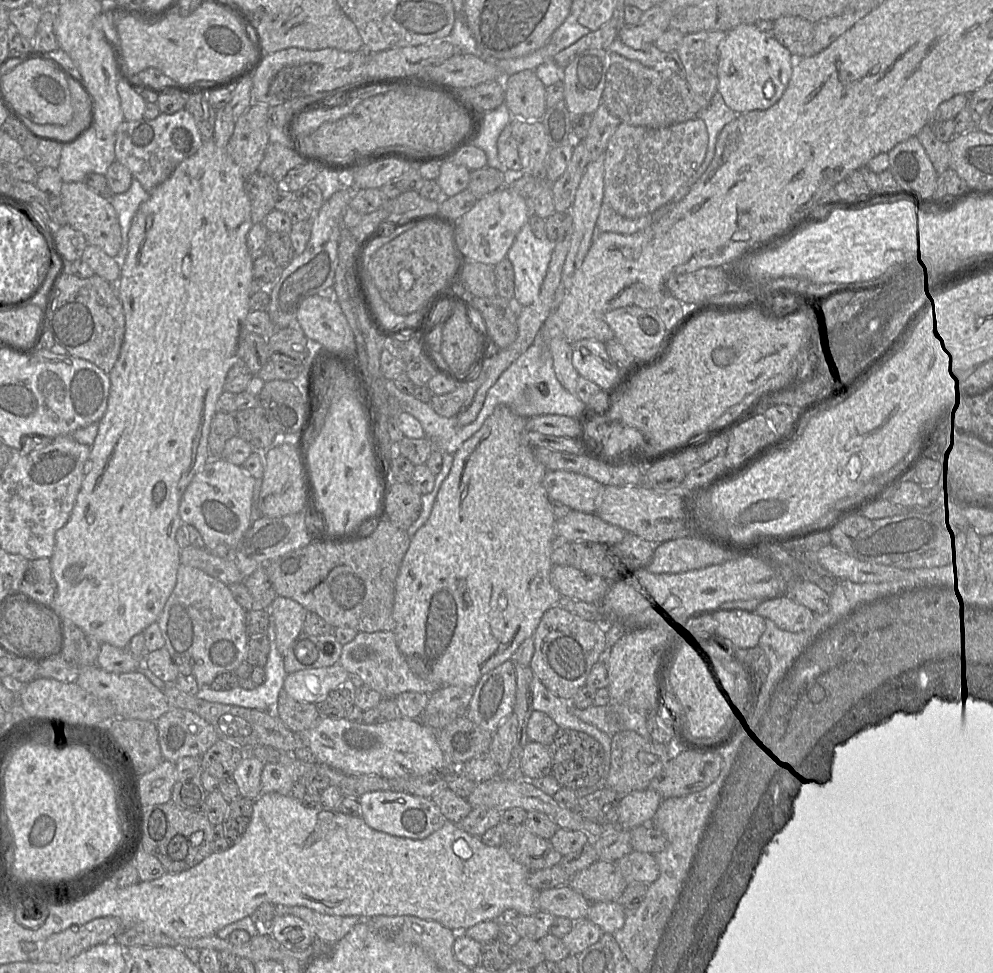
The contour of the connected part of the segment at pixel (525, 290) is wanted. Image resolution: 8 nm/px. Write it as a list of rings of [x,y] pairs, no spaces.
[[[529,222],[524,224],[511,245],[507,258],[514,269],[514,298],[524,307],[532,304],[539,296],[541,285],[547,273],[555,243],[540,240],[533,234]]]

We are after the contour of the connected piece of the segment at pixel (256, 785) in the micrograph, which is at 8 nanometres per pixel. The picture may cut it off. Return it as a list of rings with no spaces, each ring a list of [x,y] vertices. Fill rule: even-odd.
[[[245,754],[235,769],[232,779],[242,797],[256,800],[262,794],[261,773],[264,763],[252,754]]]

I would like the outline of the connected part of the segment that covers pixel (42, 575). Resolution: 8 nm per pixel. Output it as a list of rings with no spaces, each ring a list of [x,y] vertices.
[[[50,558],[29,561],[18,592],[36,602],[52,604],[56,582],[52,576]]]

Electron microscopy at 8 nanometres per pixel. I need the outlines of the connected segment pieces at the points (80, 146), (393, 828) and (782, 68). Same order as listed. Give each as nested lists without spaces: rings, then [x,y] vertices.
[[[95,119],[90,126],[72,143],[62,145],[60,163],[57,170],[63,182],[83,182],[90,173],[104,175],[108,167],[116,161],[115,158],[115,135],[104,136],[95,126]]]
[[[401,791],[367,792],[358,798],[358,802],[360,816],[370,828],[396,837],[424,839],[447,821],[431,799]]]
[[[755,24],[739,25],[728,31],[721,43],[717,91],[737,114],[766,110],[782,97],[796,60],[777,39],[761,32]]]

